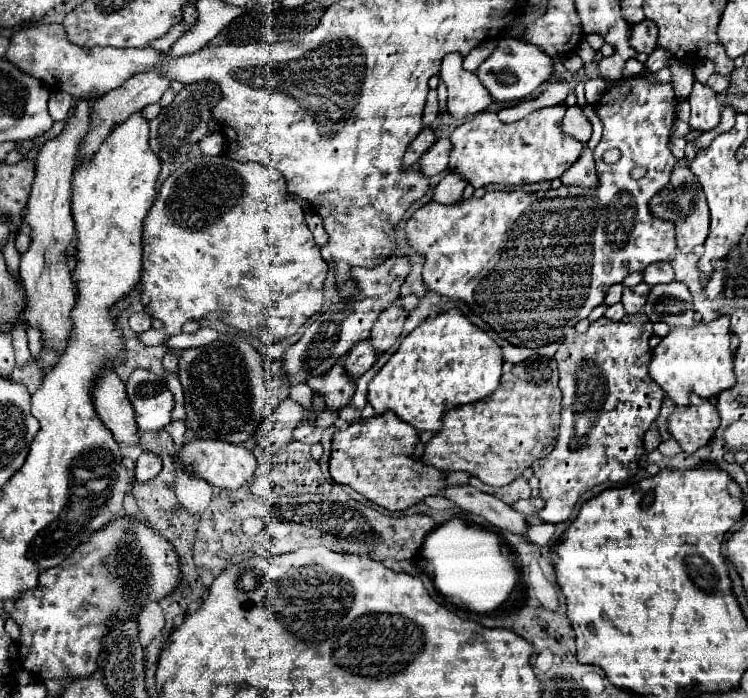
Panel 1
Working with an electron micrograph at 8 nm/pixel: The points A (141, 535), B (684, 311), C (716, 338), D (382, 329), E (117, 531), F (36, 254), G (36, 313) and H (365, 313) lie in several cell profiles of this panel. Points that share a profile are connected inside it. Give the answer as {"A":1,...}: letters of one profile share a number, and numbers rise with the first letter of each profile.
{"A":1,"B":2,"C":3,"D":4,"E":1,"F":5,"G":5,"H":6}

